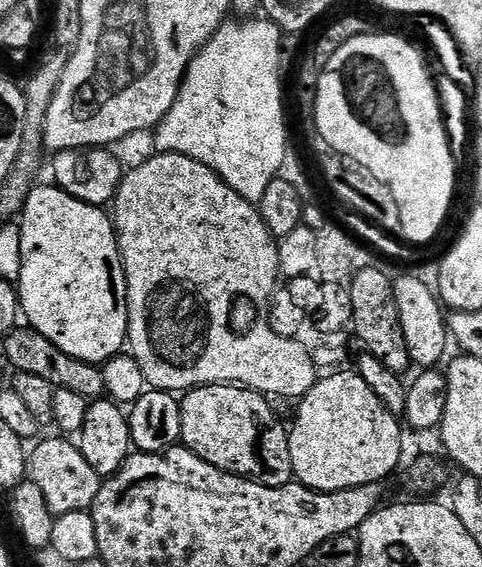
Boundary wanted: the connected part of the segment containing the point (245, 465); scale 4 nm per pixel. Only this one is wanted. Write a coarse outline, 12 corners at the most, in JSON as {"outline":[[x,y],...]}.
{"outline":[[239,385],[180,398],[180,444],[272,489],[294,480],[289,429]]}

